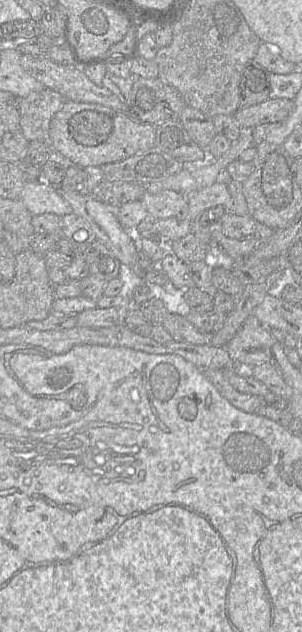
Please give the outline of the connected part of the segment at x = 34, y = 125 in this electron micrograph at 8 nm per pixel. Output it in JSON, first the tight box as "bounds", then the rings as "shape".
{"bounds":[19,88,66,142],"shape":[[[50,88],[31,92],[19,100],[20,131],[28,141],[49,142],[50,122],[66,99]]]}

